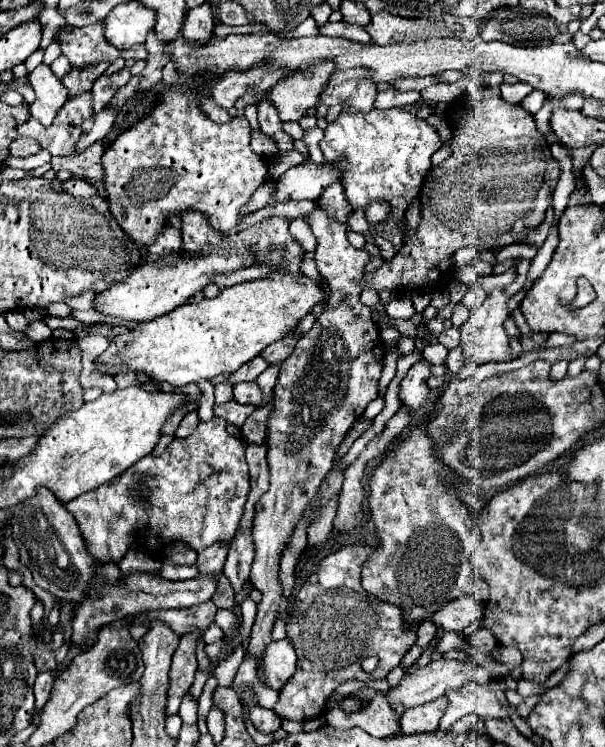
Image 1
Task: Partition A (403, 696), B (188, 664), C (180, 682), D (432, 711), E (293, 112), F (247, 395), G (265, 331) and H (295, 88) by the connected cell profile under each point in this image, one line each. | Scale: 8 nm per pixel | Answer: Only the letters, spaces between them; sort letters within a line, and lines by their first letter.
A
B C
D
E H
F
G

